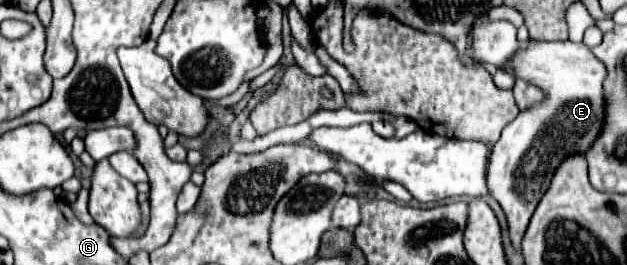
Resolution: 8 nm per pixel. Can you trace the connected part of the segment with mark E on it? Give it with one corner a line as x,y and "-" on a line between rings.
529,39
503,69
513,69
515,77
521,77
543,91
539,103
521,111
503,129
501,139
493,145
487,175
489,193
503,207
511,241
519,249
527,223
563,159
569,155
585,155
591,149
591,143
601,135
601,125
605,125
607,115
603,91
607,69
583,43
533,39

